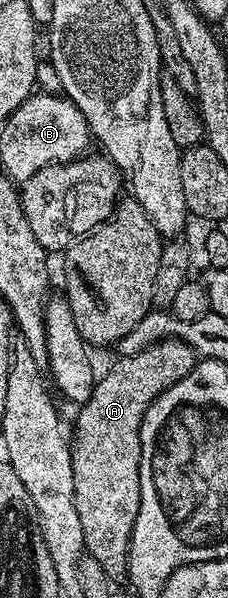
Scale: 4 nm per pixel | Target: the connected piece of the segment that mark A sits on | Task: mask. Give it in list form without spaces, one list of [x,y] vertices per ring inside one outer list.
[[[166,338],[164,341],[152,344],[140,352],[119,357],[117,360],[119,362],[116,363],[103,378],[101,375],[101,377],[95,381],[94,390],[90,394],[90,399],[77,407],[78,419],[74,422],[74,438],[72,434],[72,445],[70,448],[72,480],[74,481],[74,499],[76,500],[76,513],[80,516],[80,528],[84,528],[85,553],[89,555],[93,561],[100,564],[103,575],[110,580],[121,579],[123,575],[126,574],[126,562],[130,559],[130,537],[132,536],[132,528],[136,522],[136,512],[140,506],[140,452],[142,451],[142,445],[140,444],[140,432],[138,430],[142,426],[142,417],[147,408],[150,407],[150,404],[157,400],[169,386],[176,384],[180,380],[184,380],[194,371],[196,355],[191,346],[186,342],[181,342],[178,338]]]

